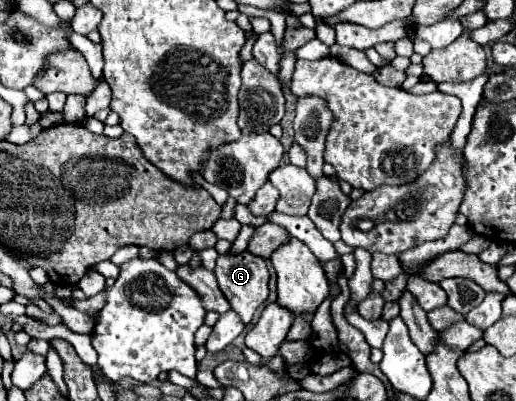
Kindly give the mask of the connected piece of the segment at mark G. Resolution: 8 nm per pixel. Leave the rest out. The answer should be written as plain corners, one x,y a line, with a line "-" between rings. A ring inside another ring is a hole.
242,251
242,253
236,253
236,255
224,253
224,255
218,257
214,273
216,273
216,279
218,279
218,287
224,293
224,297
228,299
230,307
242,317
244,323
250,323
254,311
268,297
270,273
268,273
264,259
258,257
258,255
252,255
250,251

